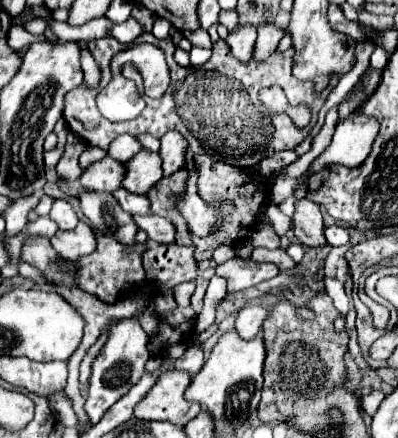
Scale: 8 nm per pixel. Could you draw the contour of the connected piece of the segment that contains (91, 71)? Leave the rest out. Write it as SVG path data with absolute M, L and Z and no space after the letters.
M83 40L77 42L83 50L81 50L81 68L83 68L84 82L89 87L95 87L101 80L101 74L99 74L99 66L95 64L91 52L87 50L87 44Z

